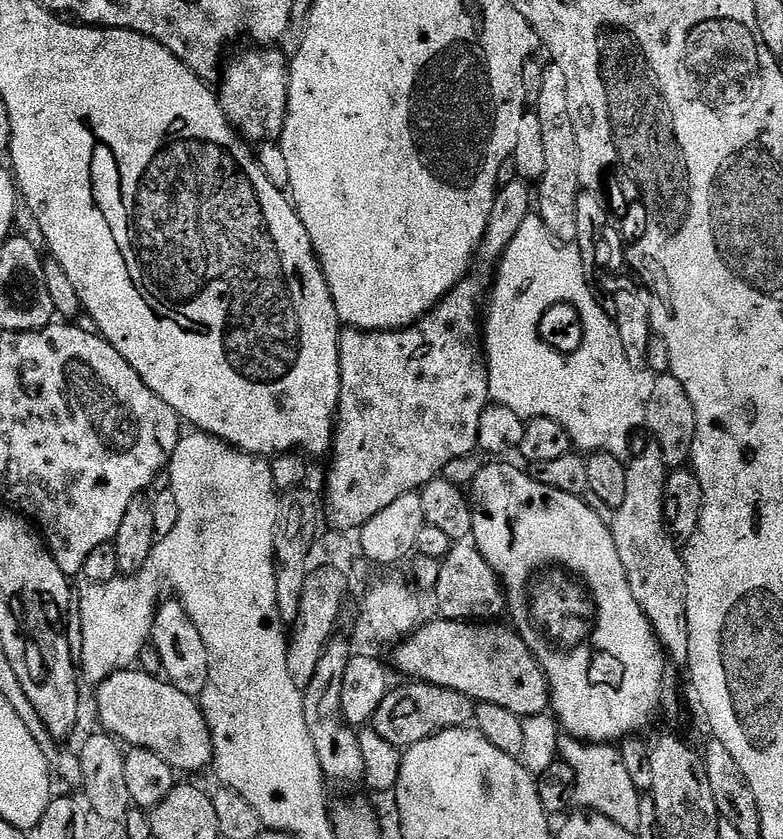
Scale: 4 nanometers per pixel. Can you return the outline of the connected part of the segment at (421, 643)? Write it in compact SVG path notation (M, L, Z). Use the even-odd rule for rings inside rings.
M435 619L417 629L395 649L396 664L416 682L433 684L467 696L473 702L502 706L516 716L529 718L548 712L548 681L536 657L515 631L488 628L484 622Z

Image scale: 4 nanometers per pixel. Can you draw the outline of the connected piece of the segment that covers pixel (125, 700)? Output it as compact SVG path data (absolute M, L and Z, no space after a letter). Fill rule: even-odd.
M125 670L115 672L108 680L103 680L95 689L96 692L96 712L100 715L100 724L105 728L109 737L117 741L125 740L125 745L134 748L145 748L158 758L165 760L168 765L177 773L180 772L200 772L204 767L211 765L214 760L212 750L212 731L208 729L208 724L204 721L204 713L195 699L188 704L174 704L174 700L185 700L182 693L169 684L159 675L147 676L144 672L132 672L136 670ZM154 700L168 700L166 704L156 704Z

